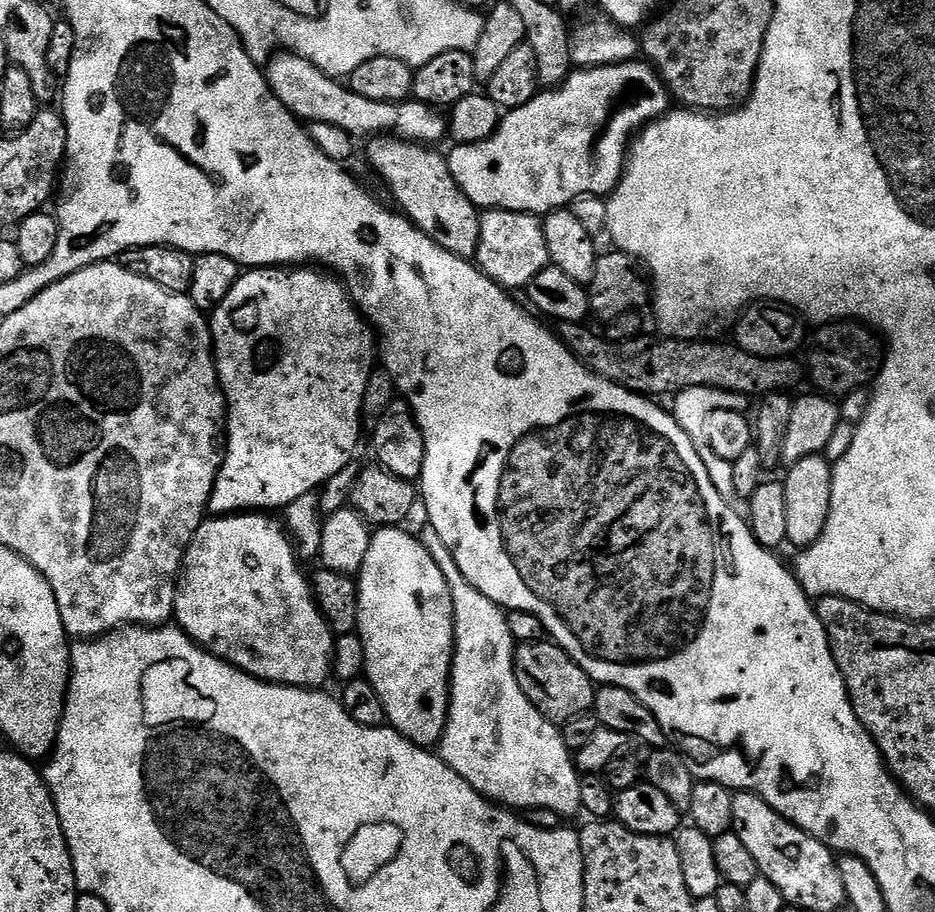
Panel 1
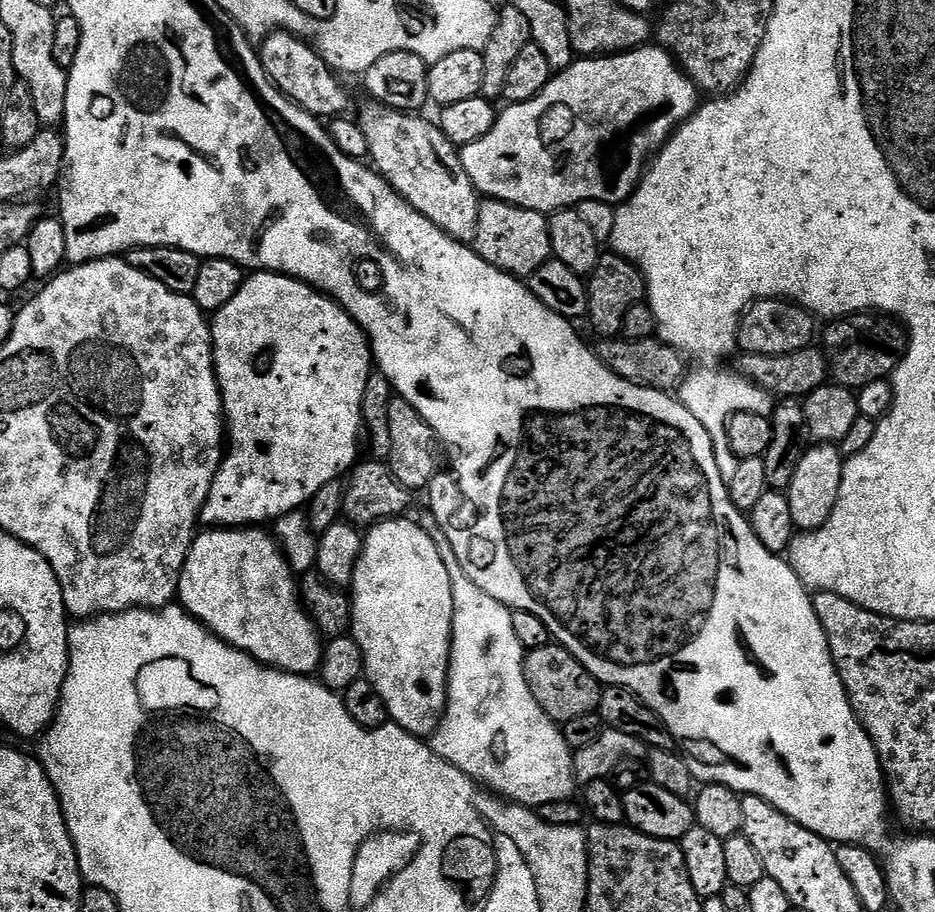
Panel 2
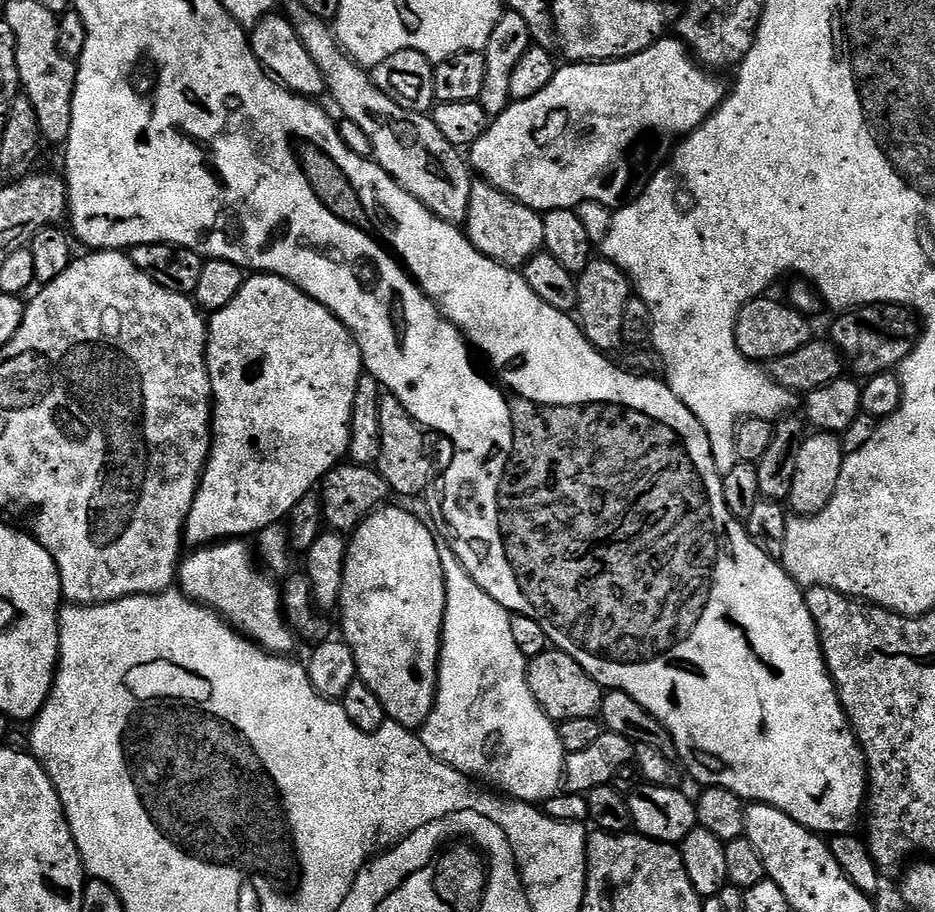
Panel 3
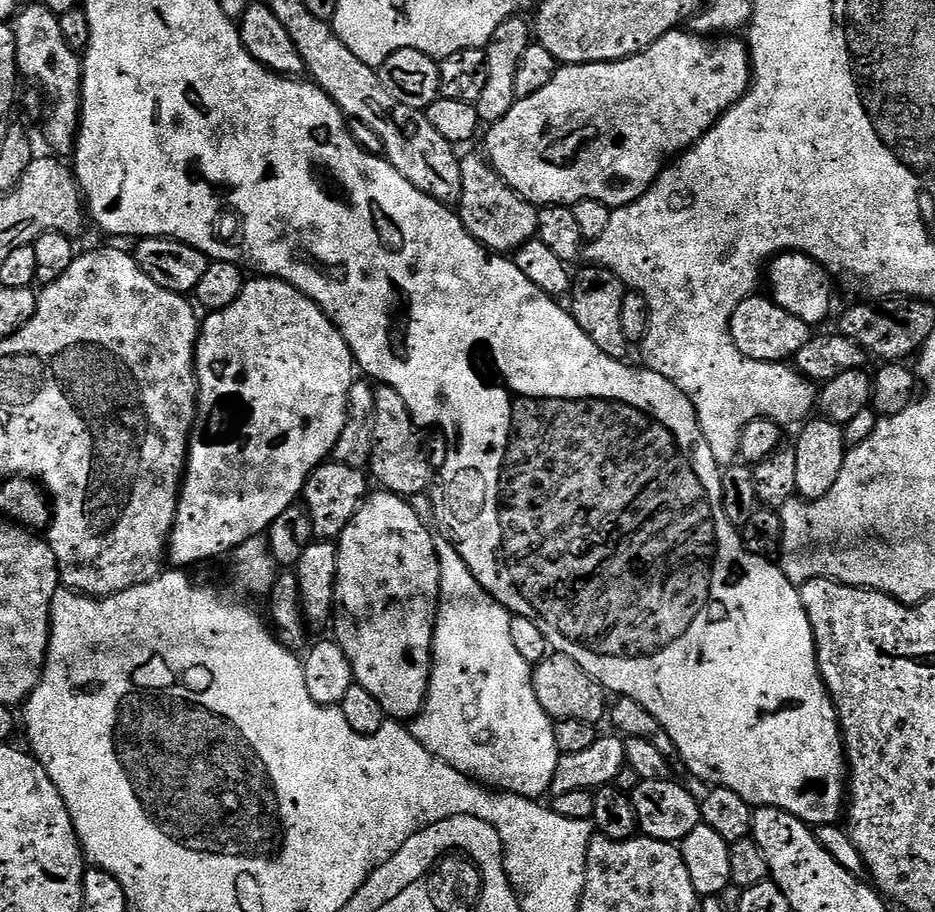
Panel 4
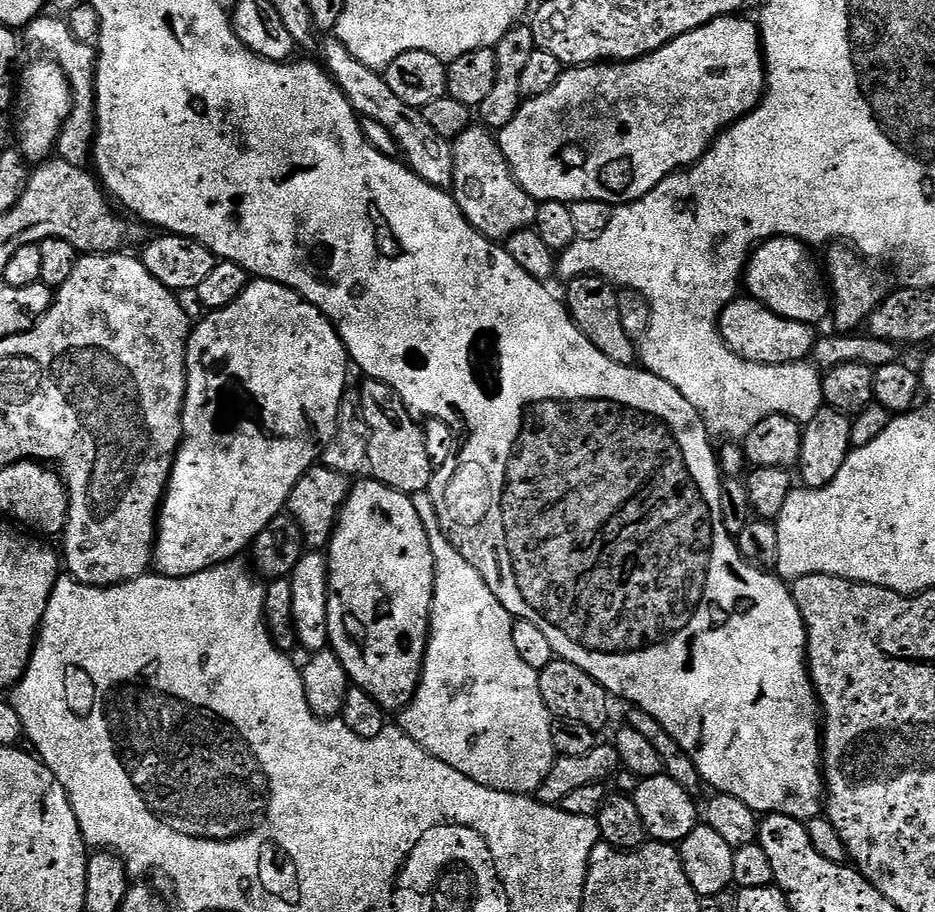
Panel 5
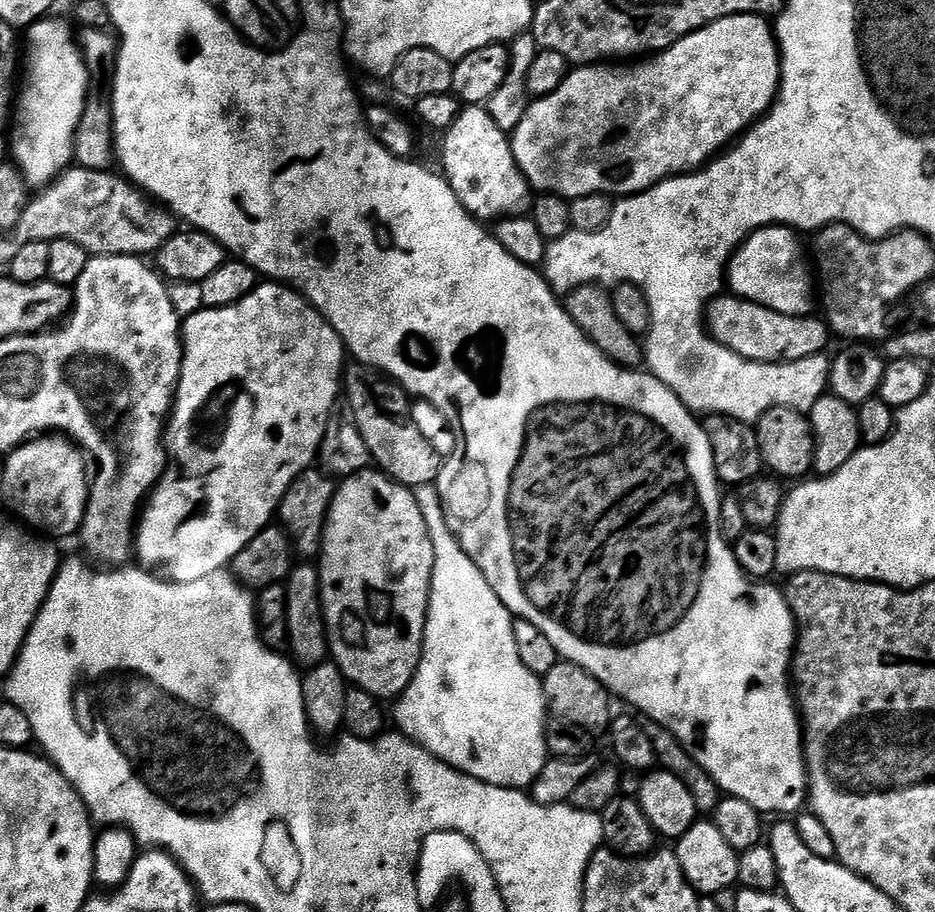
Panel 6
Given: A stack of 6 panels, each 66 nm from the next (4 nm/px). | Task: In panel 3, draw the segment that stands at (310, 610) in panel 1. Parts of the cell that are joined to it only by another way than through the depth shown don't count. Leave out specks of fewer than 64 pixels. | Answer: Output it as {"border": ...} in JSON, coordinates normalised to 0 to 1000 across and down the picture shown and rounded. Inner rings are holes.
{"border":[[[260,591],[214,599],[202,610],[200,606],[193,615],[190,645],[202,658],[234,671],[257,696],[277,706],[283,715],[307,720],[319,707],[317,694],[304,679],[301,641],[279,622],[271,598]]]}

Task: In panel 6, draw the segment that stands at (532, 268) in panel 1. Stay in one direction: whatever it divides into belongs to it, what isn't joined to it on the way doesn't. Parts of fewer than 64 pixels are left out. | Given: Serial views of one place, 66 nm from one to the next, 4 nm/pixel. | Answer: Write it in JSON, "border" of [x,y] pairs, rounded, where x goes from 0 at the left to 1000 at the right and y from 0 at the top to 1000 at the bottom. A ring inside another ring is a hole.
{"border":[[[502,114],[493,117],[486,138],[474,146],[475,184],[473,192],[490,213],[494,226],[514,243],[549,241],[552,237],[565,237],[569,230],[571,207],[550,173],[544,146],[533,143],[521,117]]]}

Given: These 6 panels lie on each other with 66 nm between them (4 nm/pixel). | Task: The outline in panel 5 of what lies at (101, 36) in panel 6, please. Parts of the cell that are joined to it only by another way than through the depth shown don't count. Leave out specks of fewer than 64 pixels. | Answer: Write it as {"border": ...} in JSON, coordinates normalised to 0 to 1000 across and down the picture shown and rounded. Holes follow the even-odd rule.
{"border":[[[44,15],[29,27],[28,36],[43,53],[48,53],[50,60],[59,66],[73,86],[77,96],[77,120],[60,152],[58,163],[63,174],[75,178],[75,182],[91,183],[101,167],[103,151],[103,76],[105,73],[105,57],[91,44],[83,43],[73,32],[72,25],[63,16]]]}

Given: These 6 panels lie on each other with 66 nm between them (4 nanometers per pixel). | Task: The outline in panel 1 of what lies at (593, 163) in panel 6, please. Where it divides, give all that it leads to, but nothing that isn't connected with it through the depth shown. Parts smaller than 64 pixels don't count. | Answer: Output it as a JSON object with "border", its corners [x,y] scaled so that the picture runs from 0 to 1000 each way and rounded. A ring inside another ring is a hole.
{"border":[[[668,68],[665,70],[643,70],[640,75],[621,75],[613,78],[611,83],[603,87],[602,92],[591,95],[589,99],[579,99],[563,116],[554,116],[538,124],[534,139],[523,154],[517,154],[510,158],[488,158],[483,168],[478,168],[477,174],[481,182],[481,189],[490,200],[492,207],[503,217],[503,221],[514,230],[536,228],[542,232],[567,232],[570,235],[585,235],[594,232],[596,228],[607,228],[619,215],[649,216],[667,194],[667,182],[674,166],[674,159],[678,150],[690,138],[716,122],[717,102],[706,86],[706,80],[692,68]]]}

